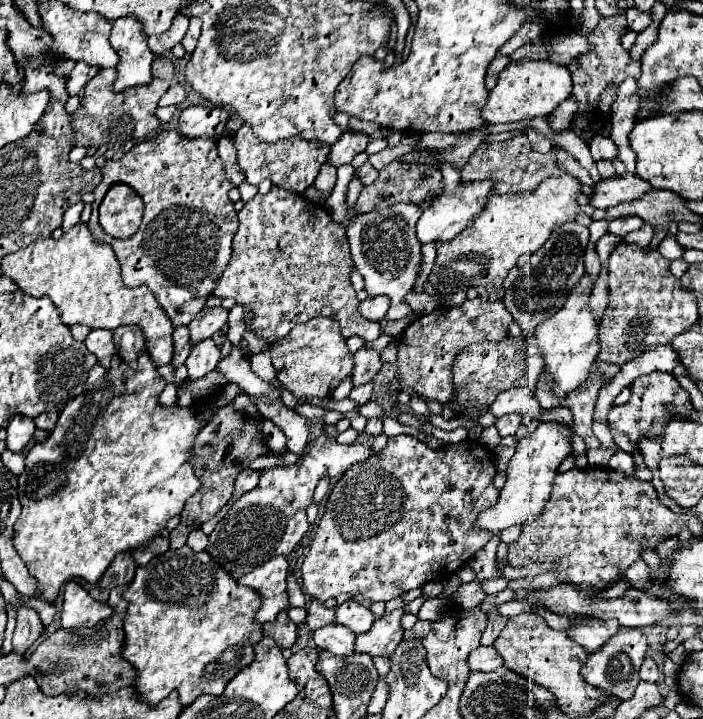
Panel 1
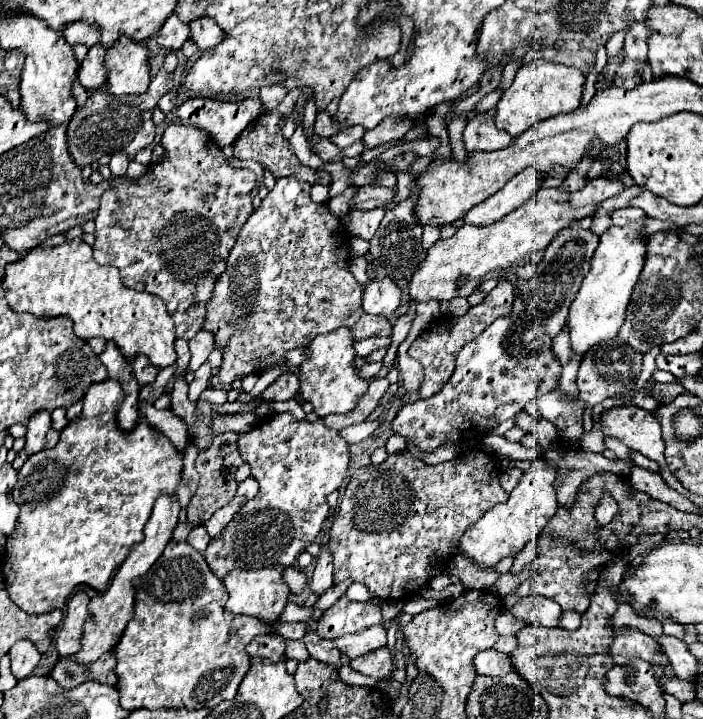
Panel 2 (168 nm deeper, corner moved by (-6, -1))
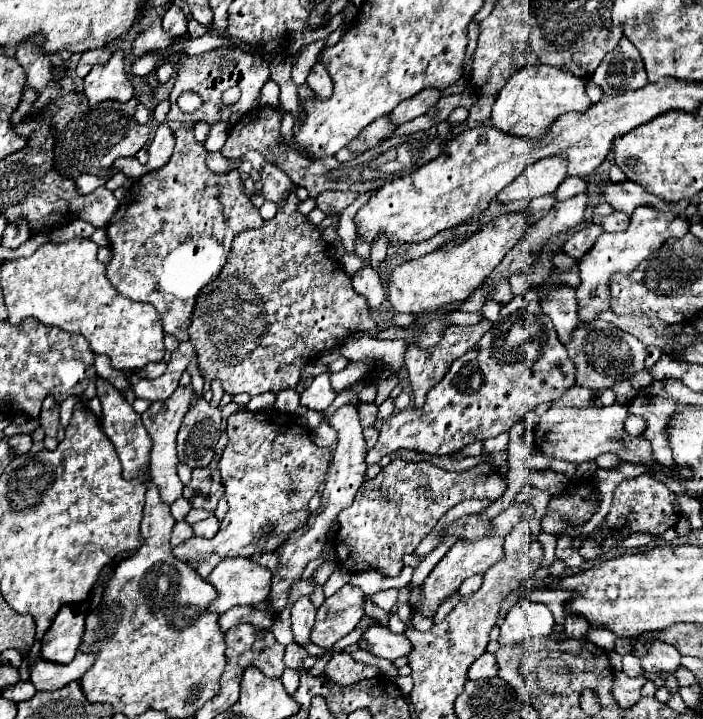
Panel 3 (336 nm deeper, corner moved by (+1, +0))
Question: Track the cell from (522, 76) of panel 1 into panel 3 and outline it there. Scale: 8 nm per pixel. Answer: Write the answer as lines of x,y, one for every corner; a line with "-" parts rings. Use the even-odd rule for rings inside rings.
527,65
515,71
493,105
491,125
507,135
539,139
547,127
563,113
585,111
591,105
581,77
573,77
569,71
551,65

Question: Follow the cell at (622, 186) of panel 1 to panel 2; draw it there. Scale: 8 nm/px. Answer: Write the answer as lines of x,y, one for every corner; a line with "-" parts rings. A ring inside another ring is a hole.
618,176
596,178
596,180
590,180
582,190
570,194
570,204
572,208
580,208
586,204
600,204
602,200
616,196
622,190
624,190
624,184

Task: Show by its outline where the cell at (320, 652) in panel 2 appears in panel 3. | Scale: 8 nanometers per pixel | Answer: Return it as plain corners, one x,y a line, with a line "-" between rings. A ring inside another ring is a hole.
301,597
291,609
291,631
295,643
299,643
301,647
311,643
309,633
313,629
313,621
315,621
315,607
311,605
309,597

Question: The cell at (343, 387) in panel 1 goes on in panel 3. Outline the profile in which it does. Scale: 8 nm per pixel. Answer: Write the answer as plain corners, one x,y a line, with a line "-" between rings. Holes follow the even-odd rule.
277,411
237,413
229,417
229,441
219,461
229,511
213,539
193,537
173,547
173,555
187,561
201,577
207,577
221,561
275,553
293,531
307,523
309,499
325,481
331,449
319,447
309,431
293,423
293,417

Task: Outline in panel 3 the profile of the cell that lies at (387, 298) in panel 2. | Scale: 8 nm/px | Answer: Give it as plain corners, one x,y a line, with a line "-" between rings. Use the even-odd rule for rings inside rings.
365,267
359,273
355,273
351,279
353,279
355,293
359,293
359,295
363,295
367,299
369,309
371,311
381,309
381,305
383,305
383,301
387,297
387,291
383,287
383,281
381,281
379,273
373,267

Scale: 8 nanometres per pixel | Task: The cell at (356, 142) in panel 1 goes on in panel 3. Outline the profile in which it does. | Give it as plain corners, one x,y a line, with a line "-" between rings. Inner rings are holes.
427,89
427,91
421,91
419,95
411,97
411,99
405,99
401,101
393,111
391,111
391,123
393,125
403,125
405,121
411,121
419,115
425,115
431,107
437,105
441,97
441,91
433,91
433,89

